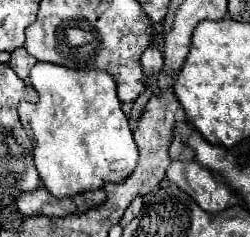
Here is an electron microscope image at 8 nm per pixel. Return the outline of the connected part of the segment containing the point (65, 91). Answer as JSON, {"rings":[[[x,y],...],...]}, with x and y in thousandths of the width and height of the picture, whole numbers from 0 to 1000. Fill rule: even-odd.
{"rings":[[[152,262],[120,354],[160,397],[144,439],[88,430],[72,489],[136,608],[136,684],[168,776],[224,835],[408,793],[416,768],[496,759],[552,692],[552,633],[520,515],[480,456],[464,346],[432,304],[288,295],[240,270]]]}

